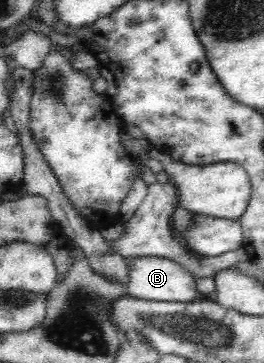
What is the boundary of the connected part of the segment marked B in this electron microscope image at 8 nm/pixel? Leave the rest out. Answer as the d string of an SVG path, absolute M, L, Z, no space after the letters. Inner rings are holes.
M140 256L128 260L126 290L130 296L148 301L186 303L201 298L196 290L196 278L182 264L168 258Z

